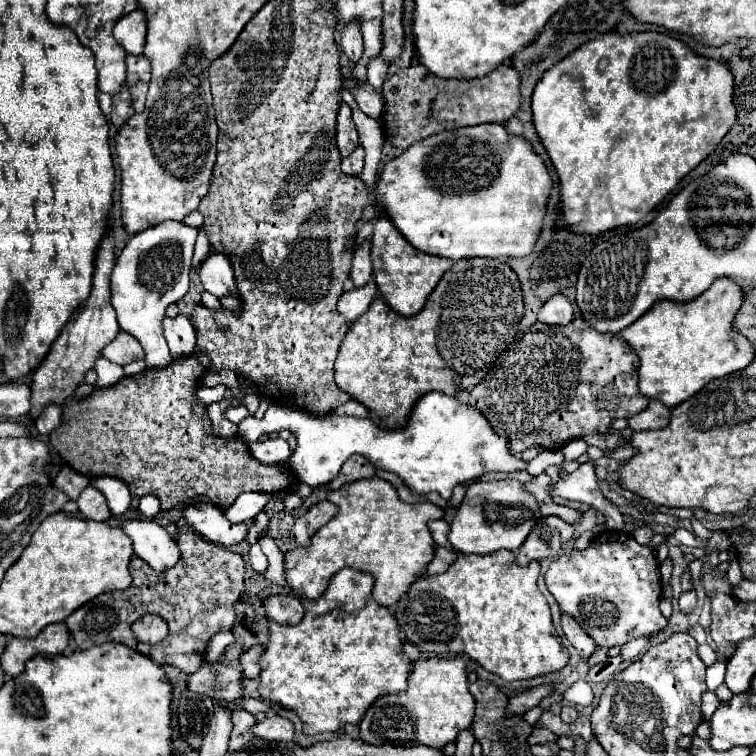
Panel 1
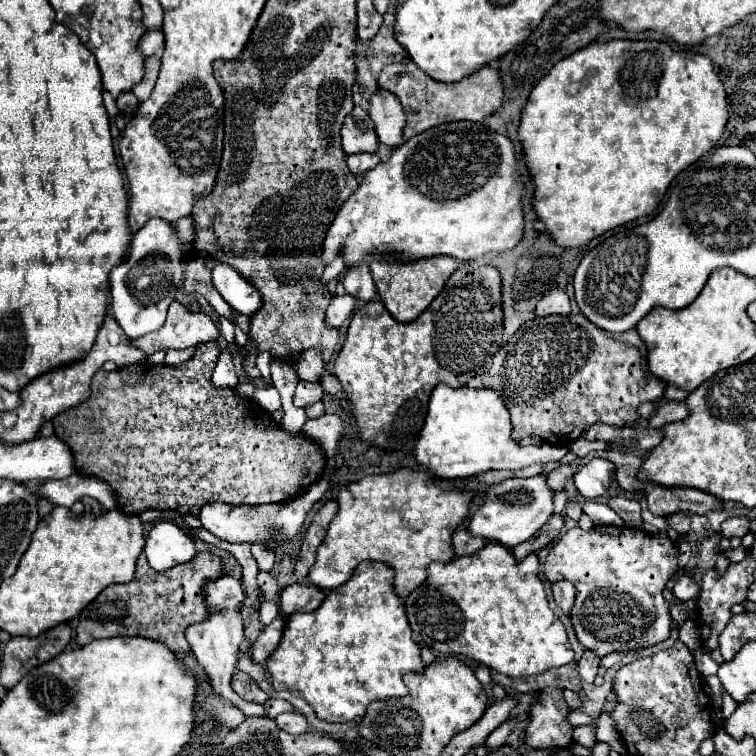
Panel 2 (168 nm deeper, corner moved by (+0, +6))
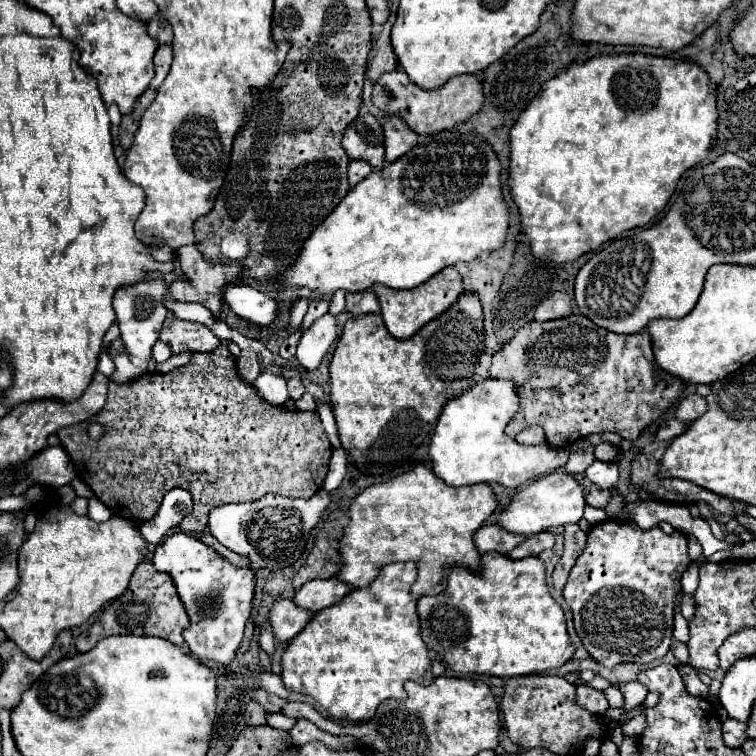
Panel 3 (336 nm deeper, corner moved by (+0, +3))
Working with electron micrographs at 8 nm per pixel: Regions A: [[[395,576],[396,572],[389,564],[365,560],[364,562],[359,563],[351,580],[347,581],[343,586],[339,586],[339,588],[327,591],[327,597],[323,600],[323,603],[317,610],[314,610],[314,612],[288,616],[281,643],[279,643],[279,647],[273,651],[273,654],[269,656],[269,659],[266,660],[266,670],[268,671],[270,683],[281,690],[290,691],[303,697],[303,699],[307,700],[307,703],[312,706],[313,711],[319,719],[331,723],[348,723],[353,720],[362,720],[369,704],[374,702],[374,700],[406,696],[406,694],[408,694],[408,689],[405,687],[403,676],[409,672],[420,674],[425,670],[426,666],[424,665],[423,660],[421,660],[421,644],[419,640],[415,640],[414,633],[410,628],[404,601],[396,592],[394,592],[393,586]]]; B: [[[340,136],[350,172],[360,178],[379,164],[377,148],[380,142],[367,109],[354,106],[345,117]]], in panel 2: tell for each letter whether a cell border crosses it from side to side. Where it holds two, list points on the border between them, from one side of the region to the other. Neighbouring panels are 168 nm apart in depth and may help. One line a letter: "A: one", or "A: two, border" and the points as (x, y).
A: one
B: two, border (376, 153), (360, 152), (347, 155)

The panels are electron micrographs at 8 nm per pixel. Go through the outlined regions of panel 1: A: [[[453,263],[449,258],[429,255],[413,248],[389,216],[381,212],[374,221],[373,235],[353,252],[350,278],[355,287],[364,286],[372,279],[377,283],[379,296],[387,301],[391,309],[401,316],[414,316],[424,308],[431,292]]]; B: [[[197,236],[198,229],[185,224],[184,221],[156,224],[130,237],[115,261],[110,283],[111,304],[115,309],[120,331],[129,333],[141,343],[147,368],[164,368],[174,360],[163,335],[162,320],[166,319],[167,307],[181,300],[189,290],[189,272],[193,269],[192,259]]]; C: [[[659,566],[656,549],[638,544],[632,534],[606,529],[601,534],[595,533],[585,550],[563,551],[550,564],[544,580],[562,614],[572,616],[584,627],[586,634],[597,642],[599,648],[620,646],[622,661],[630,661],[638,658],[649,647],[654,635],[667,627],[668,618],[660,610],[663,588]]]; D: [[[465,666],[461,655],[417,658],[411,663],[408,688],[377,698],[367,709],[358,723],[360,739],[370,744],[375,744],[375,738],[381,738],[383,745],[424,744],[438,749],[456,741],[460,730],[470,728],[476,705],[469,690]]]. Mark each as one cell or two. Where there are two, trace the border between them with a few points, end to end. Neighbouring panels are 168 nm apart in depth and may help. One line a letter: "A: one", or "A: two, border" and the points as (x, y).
A: two, border (370, 239), (369, 257), (371, 260), (372, 279)
B: one
C: two, border (654, 634), (645, 633), (642, 636), (634, 637), (620, 647)
D: one

